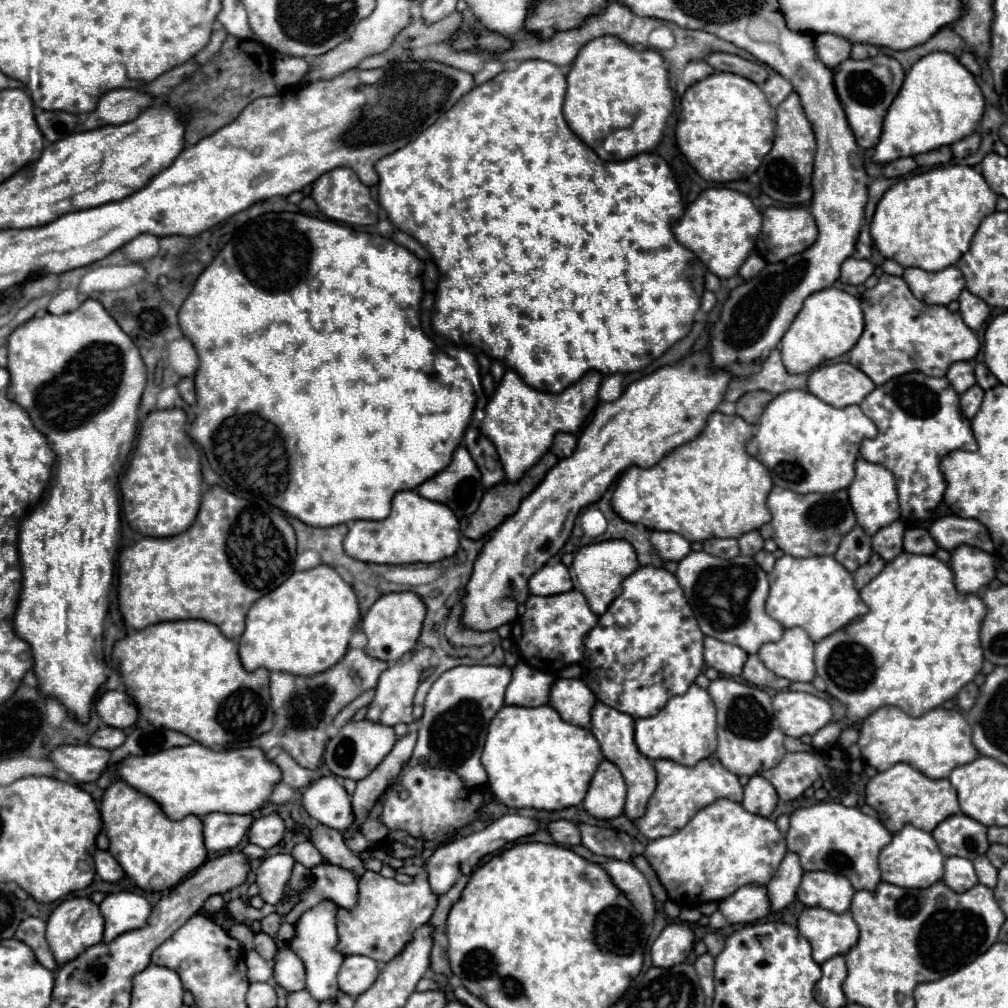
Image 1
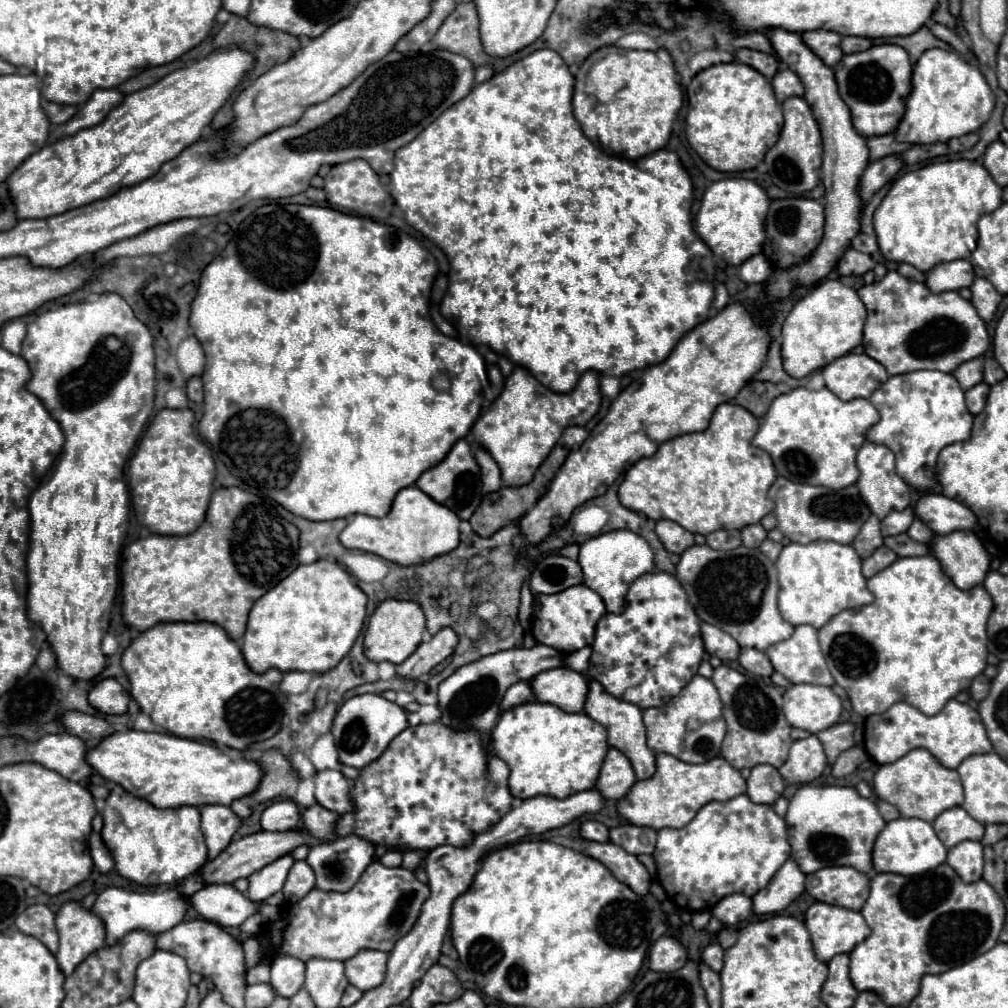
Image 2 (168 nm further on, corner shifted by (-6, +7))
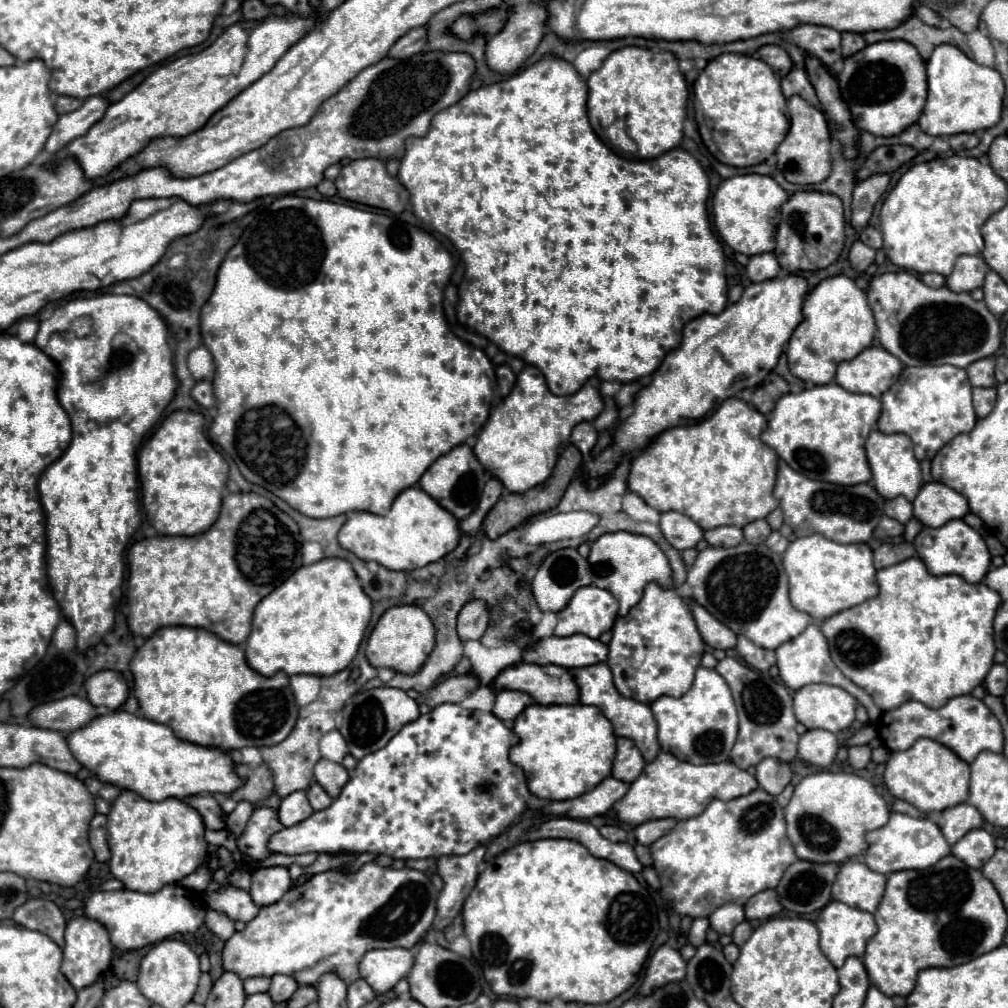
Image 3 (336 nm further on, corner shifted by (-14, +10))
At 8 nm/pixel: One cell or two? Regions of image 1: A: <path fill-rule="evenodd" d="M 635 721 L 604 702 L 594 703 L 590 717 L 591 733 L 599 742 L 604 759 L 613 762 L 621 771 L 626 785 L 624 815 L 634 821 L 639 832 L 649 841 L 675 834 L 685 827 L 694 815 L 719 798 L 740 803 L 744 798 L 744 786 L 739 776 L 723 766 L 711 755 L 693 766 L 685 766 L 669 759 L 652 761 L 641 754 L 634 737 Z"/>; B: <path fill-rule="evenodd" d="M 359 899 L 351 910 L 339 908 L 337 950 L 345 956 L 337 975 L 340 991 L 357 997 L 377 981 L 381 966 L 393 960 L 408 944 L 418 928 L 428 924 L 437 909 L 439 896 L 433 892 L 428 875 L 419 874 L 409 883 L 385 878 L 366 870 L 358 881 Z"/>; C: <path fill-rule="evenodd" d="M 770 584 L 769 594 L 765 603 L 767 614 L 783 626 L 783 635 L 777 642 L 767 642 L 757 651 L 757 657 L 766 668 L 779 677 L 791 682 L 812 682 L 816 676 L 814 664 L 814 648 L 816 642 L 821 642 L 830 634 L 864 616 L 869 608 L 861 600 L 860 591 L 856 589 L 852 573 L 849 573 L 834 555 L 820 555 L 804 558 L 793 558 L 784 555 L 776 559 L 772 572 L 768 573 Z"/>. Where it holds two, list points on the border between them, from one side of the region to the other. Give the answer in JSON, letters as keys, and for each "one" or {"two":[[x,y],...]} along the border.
{"A":{"two":[[653,762],[656,772],[656,785],[648,799],[644,813],[634,821]]},"B":{"two":[[345,956],[349,954],[368,955],[382,964]]},"C":{"two":[[784,629],[786,627],[800,626],[814,643]]}}

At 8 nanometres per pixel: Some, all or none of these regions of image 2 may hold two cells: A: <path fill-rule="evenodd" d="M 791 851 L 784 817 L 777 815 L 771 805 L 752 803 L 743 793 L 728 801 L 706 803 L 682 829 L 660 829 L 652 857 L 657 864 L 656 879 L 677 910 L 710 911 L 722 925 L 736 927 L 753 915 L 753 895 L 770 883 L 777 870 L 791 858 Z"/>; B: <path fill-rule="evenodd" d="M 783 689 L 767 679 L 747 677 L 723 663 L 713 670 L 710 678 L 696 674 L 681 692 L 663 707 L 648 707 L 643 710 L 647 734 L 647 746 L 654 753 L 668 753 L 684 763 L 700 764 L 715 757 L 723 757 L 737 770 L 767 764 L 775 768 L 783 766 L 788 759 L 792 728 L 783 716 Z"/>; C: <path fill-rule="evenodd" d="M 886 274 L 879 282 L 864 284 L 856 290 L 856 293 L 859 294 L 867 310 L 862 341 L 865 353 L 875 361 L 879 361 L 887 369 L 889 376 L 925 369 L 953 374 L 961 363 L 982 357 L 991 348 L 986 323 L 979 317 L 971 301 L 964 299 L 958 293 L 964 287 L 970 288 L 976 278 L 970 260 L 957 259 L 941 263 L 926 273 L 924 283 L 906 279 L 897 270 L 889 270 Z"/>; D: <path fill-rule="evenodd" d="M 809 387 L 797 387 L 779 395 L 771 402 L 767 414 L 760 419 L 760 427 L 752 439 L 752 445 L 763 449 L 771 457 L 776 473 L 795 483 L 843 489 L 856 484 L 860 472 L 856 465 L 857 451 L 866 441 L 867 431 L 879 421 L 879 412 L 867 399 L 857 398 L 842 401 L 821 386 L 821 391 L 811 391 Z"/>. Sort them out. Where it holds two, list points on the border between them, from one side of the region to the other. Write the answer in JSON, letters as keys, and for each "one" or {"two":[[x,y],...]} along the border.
{"A":{"two":[[751,898],[741,892],[734,892],[723,896],[710,910]]},"B":{"two":[[710,678],[722,702],[722,716],[725,721],[725,734],[719,751],[720,756]]},"C":{"two":[[923,284],[931,291],[937,293],[946,290],[957,291]]},"D":"one"}

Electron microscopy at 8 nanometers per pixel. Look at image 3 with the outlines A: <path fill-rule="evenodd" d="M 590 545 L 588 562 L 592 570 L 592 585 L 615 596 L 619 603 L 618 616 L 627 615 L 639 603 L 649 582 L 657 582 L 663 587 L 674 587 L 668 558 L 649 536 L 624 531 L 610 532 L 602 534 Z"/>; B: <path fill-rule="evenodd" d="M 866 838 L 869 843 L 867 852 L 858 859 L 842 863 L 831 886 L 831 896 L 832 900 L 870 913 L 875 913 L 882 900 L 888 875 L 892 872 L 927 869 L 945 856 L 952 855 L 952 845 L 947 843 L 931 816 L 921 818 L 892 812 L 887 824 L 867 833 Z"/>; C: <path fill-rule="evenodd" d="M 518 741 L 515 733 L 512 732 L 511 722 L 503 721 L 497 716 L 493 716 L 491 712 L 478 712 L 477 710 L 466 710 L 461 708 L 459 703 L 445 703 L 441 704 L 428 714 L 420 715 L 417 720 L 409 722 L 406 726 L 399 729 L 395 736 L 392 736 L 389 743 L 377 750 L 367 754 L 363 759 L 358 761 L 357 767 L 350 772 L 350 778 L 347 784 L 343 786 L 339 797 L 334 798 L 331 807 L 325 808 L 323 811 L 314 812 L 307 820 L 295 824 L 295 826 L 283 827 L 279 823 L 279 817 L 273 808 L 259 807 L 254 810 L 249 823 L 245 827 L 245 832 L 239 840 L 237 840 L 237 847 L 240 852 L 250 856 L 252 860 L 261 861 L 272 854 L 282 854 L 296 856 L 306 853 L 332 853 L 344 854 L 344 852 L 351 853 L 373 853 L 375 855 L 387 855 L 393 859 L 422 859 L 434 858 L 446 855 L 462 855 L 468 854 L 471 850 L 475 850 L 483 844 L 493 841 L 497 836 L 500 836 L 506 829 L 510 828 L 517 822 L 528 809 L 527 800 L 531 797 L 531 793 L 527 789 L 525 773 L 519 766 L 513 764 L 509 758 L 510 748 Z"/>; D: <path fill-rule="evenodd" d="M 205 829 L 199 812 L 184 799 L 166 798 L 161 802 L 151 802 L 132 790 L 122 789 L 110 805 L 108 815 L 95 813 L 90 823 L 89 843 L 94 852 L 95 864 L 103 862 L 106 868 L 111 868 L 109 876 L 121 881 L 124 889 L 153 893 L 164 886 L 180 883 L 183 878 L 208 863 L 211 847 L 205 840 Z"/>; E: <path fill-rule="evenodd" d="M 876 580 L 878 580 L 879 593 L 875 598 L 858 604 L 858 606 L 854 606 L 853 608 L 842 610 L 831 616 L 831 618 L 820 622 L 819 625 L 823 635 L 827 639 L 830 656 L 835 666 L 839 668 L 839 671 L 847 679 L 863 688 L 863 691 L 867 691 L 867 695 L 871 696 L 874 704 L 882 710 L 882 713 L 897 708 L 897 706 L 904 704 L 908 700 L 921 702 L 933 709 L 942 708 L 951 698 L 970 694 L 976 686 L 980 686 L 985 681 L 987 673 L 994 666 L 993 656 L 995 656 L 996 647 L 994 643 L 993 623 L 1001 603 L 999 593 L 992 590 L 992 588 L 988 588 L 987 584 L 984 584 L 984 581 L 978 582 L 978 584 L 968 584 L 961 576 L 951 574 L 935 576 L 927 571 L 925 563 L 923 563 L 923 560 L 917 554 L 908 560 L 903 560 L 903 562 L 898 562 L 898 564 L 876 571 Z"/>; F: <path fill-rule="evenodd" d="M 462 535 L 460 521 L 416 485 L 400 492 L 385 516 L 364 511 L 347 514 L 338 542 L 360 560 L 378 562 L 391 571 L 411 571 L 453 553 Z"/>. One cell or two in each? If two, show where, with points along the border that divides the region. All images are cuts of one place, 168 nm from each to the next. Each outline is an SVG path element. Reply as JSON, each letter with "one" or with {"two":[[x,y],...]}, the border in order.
{"A":"one","B":{"two":[[857,860],[861,860],[875,871],[887,875]]},"C":{"two":[[283,827],[275,831],[268,838],[266,848],[272,853]]},"D":{"two":[[106,815],[105,826],[110,852],[110,857],[106,864]]},"E":"one","F":"one"}

